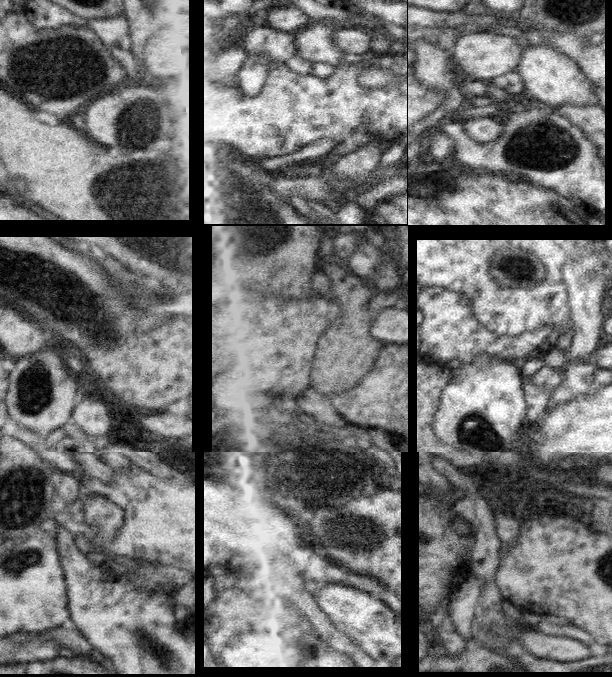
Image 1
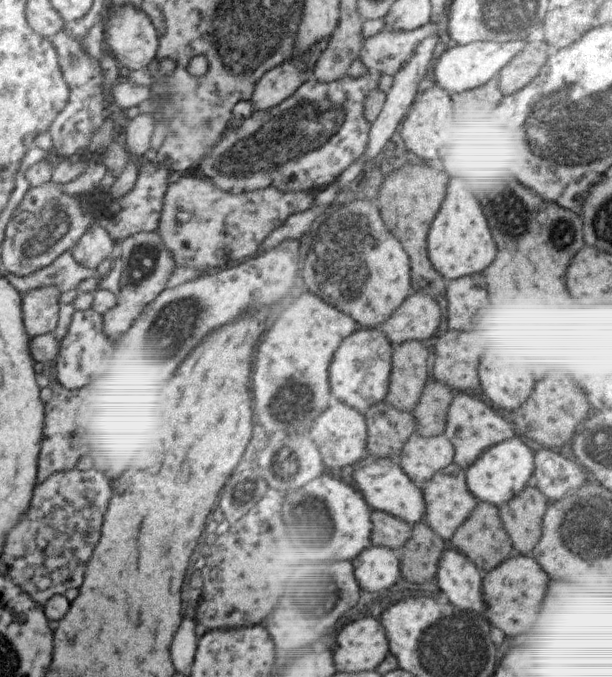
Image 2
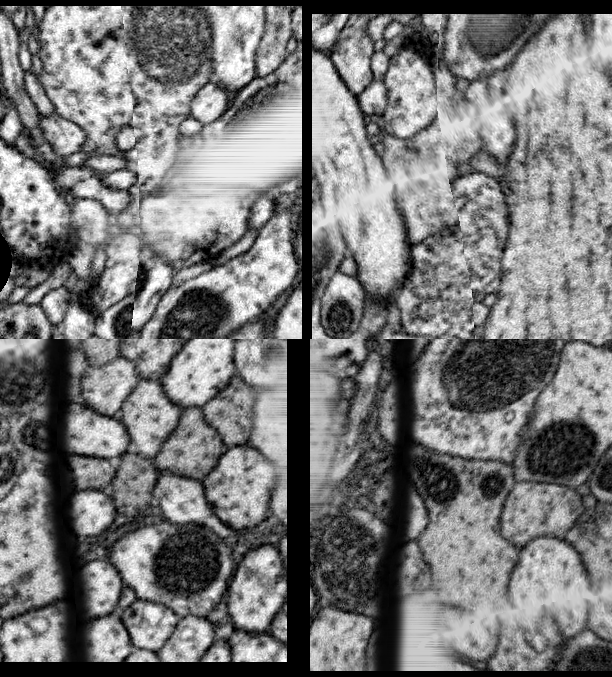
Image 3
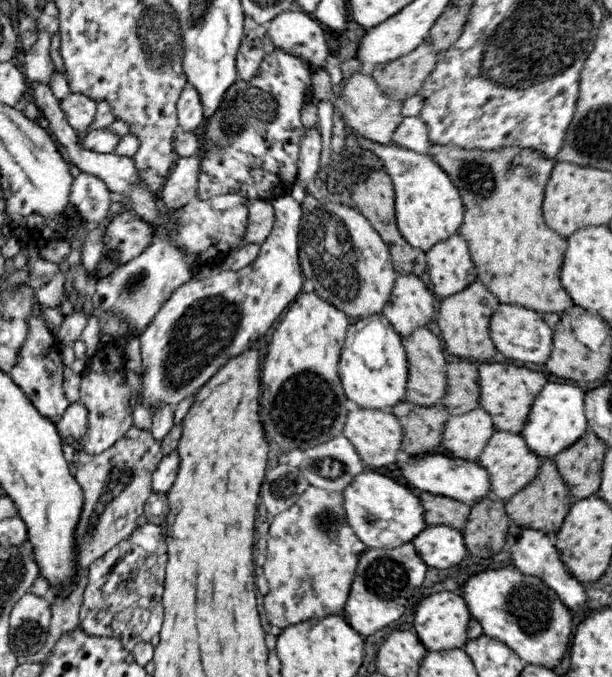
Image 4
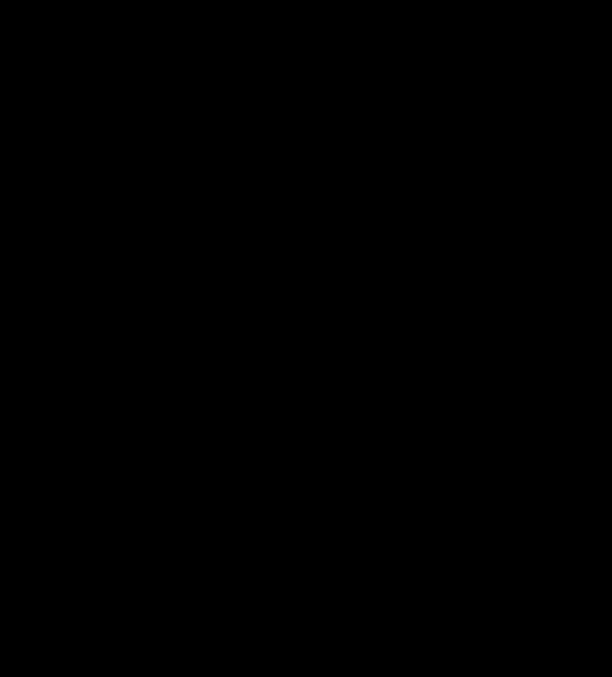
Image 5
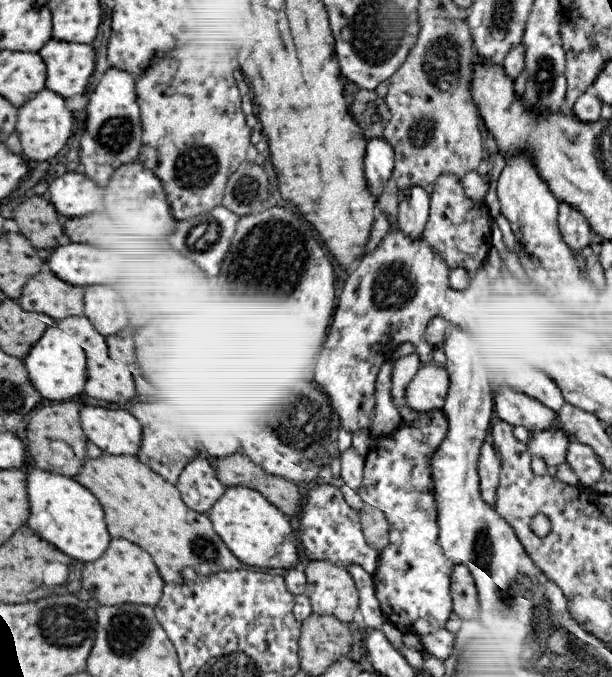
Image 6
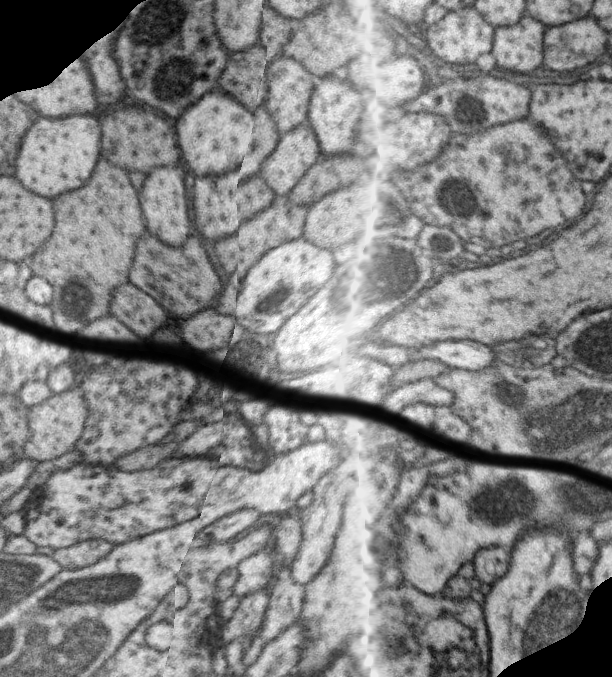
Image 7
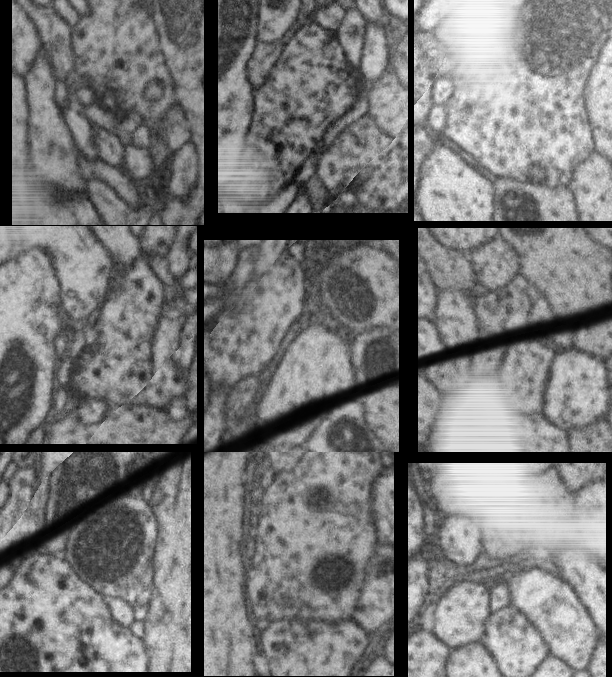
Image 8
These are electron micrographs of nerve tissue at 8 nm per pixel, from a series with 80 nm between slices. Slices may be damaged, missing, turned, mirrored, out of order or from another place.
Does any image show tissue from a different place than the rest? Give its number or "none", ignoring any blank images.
1

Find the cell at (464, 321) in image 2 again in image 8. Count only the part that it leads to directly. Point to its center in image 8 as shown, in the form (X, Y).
(493, 265)

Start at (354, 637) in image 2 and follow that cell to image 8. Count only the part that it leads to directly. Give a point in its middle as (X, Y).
(460, 616)

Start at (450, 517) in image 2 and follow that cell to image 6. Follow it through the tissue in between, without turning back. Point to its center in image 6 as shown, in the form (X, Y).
(46, 292)

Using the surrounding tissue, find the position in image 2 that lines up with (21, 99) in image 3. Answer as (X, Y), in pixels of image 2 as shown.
(118, 0)

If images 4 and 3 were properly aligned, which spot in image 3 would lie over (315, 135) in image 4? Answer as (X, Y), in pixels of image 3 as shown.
(347, 448)

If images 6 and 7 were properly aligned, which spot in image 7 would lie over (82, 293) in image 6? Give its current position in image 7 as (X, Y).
(302, 132)

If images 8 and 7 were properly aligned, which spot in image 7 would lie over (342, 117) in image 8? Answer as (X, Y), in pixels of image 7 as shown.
(92, 462)

